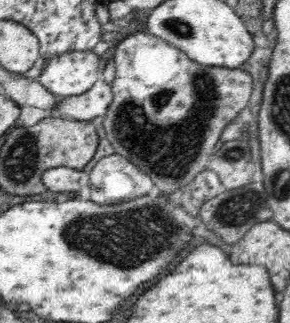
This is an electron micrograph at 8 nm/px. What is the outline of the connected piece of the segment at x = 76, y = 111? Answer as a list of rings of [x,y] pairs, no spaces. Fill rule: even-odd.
[[[101,79],[82,96],[64,97],[54,116],[64,120],[91,121],[98,116],[105,117],[113,100],[111,85]]]

